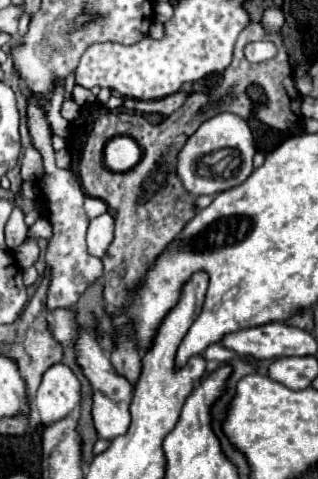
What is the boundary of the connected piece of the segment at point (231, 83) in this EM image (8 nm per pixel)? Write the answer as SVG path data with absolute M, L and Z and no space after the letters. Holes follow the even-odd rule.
M252 22L244 32L240 32L236 48L234 48L232 64L226 68L224 76L228 80L222 82L222 86L216 92L212 92L212 94L188 94L184 106L156 126L148 124L148 120L144 120L138 114L108 112L108 114L100 116L92 128L92 134L88 136L84 152L82 152L80 182L82 182L84 192L88 196L96 196L96 198L104 200L118 214L114 240L112 240L106 256L102 258L102 262L104 262L104 276L102 276L104 278L104 302L106 302L104 308L106 308L106 316L110 322L106 332L108 332L110 342L112 342L112 348L110 348L112 366L118 374L122 374L130 382L136 382L136 378L140 376L140 366L142 366L140 350L138 350L138 342L136 342L136 320L130 316L130 308L134 306L134 300L136 300L136 290L142 286L142 280L146 278L148 270L154 266L154 260L164 252L164 248L174 240L174 236L184 228L184 224L188 220L192 220L192 216L196 214L194 196L190 196L178 180L176 164L174 164L176 154L182 150L188 136L192 132L196 132L204 120L208 120L220 112L228 110L228 112L240 114L246 120L250 110L252 110L252 100L246 94L246 88L250 84L258 84L268 98L268 104L258 108L258 118L264 124L268 124L276 130L288 130L292 126L292 122L296 122L300 118L300 110L298 110L300 96L290 98L290 90L284 82L286 78L292 78L292 68L288 64L286 48L282 46L282 38L280 38L280 34L264 32L260 22ZM260 40L270 40L278 48L278 54L266 62L250 64L244 56L244 46L250 42L260 42ZM116 136L130 136L144 148L144 158L130 172L112 172L104 166L104 146L108 140L112 140ZM118 316L126 316L126 324L114 326L112 322Z

